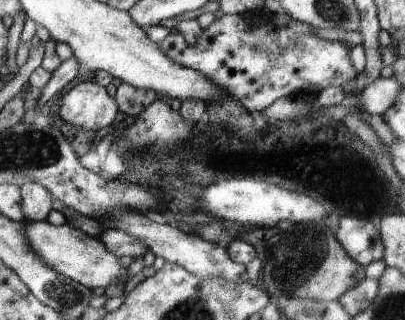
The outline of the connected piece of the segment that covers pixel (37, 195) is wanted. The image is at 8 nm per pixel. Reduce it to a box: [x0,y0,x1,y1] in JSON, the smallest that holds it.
[21,182,53,222]

